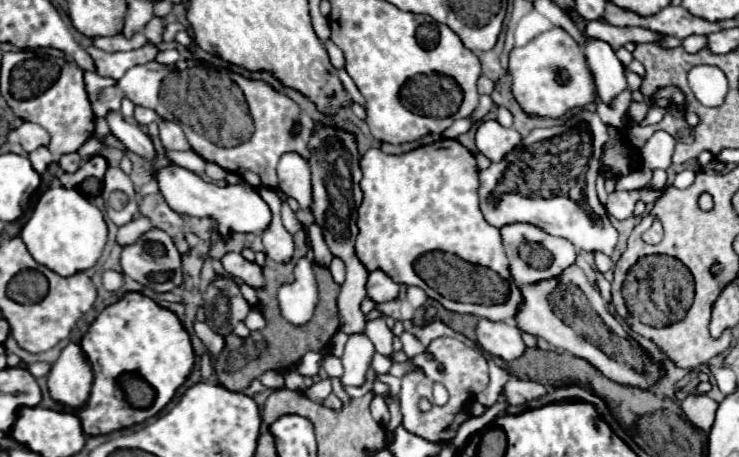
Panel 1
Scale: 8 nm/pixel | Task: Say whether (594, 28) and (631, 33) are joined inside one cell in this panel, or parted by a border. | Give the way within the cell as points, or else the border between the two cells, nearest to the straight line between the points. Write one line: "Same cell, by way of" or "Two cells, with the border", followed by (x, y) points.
Same cell, by way of (613, 31)

